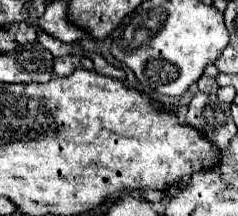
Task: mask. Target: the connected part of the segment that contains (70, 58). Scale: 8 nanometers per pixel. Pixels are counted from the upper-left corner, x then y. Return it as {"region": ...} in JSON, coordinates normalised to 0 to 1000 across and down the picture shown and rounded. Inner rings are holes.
{"region":[[[273,255],[231,273],[231,347],[239,356],[273,356],[298,347],[315,310],[349,310],[349,319],[391,319],[391,282],[374,264],[324,264],[324,255]]]}

